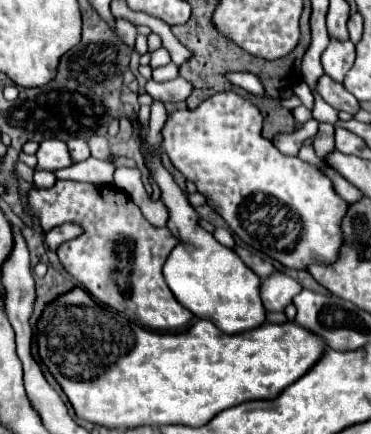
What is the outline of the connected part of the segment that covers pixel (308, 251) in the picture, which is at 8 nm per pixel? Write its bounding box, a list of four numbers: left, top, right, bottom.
[161,91,347,269]

